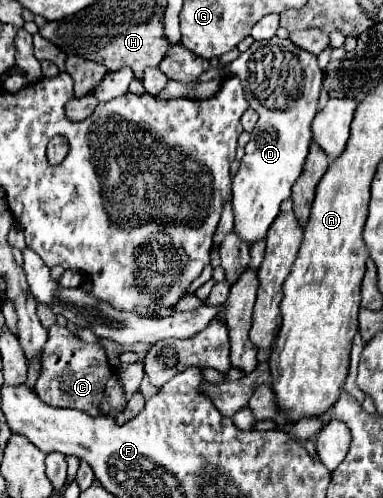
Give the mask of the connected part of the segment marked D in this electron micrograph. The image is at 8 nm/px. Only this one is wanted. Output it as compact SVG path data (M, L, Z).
M271 37L269 41L255 41L231 61L229 75L241 79L249 107L259 113L241 167L233 177L235 231L243 241L253 243L267 235L269 225L279 215L279 205L291 197L291 187L301 175L309 153L311 121L317 113L323 71L313 53L299 49L289 39Z

